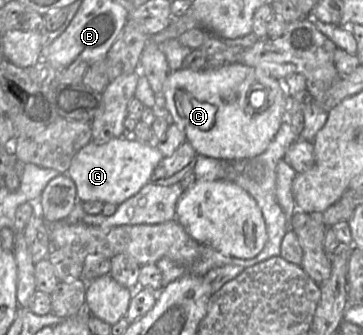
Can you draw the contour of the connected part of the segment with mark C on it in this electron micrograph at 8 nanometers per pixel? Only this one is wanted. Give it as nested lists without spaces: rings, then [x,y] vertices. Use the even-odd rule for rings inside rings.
[[[242,62],[225,64],[213,71],[187,68],[171,71],[163,94],[173,124],[185,133],[196,153],[224,161],[239,161],[262,154],[280,128],[287,104],[287,96],[277,79]],[[255,84],[265,91],[262,109],[261,95],[255,103],[255,93],[249,98],[249,91]]]

